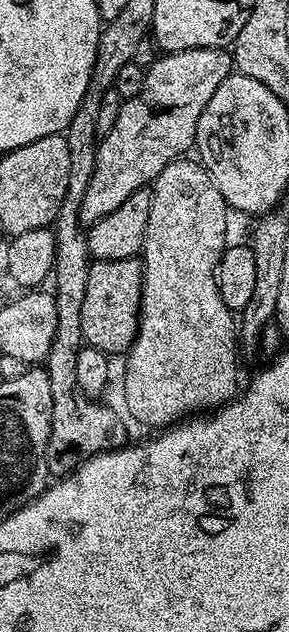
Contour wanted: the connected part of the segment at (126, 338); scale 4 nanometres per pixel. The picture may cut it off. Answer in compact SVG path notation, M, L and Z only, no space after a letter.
M140 257L90 261L81 325L88 345L110 356L121 356L128 351L137 335L137 315L141 313L141 278L144 275L145 267Z

